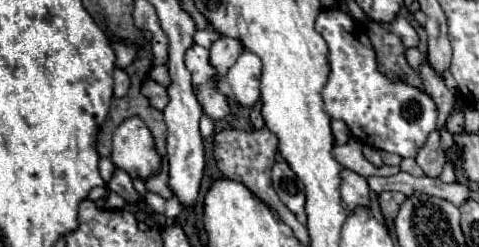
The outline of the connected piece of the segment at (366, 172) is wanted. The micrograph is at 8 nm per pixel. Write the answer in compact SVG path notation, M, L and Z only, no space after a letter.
M351 138L345 146L335 146L333 156L343 168L349 168L365 178L369 178L369 176L393 176L399 172L399 166L373 166L369 160L365 160L365 156L361 154L361 144L355 138Z

